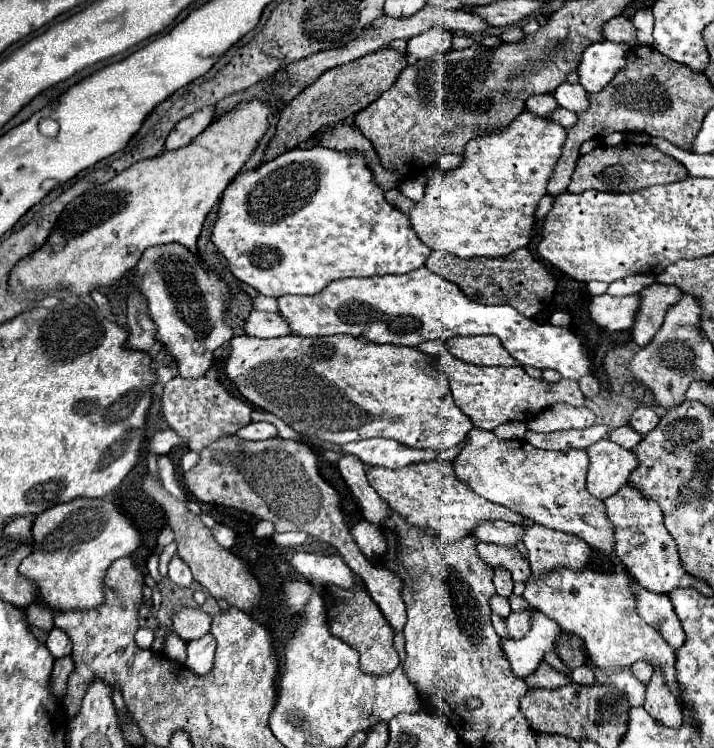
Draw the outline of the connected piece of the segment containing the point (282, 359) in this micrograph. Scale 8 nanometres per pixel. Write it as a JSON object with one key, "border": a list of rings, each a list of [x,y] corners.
{"border":[[[248,334],[230,340],[230,358],[226,362],[228,380],[240,394],[266,412],[282,418],[290,428],[310,438],[330,444],[348,444],[364,438],[392,438],[410,448],[434,448],[438,452],[460,444],[474,428],[472,420],[454,404],[448,376],[438,370],[436,360],[408,346],[374,344],[364,338],[344,334],[302,338],[296,334],[282,338],[254,338]]]}

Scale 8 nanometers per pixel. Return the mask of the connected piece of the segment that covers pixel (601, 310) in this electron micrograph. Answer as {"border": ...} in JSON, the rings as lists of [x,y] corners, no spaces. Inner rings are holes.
{"border":[[[602,294],[602,296],[594,296],[588,306],[592,320],[608,332],[632,328],[638,308],[640,308],[638,294],[625,297]]]}

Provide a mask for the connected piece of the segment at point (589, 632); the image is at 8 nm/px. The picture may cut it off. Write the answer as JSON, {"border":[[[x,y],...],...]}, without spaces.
{"border":[[[558,568],[548,576],[544,574],[540,580],[528,582],[524,598],[532,608],[556,620],[564,630],[580,636],[590,654],[590,662],[598,668],[612,672],[612,668],[630,668],[634,662],[644,660],[664,672],[672,694],[678,696],[674,670],[676,654],[658,634],[658,630],[648,626],[636,614],[634,594],[630,592],[626,574],[620,568],[616,570],[616,576],[606,576],[592,568],[586,568],[582,572]]]}

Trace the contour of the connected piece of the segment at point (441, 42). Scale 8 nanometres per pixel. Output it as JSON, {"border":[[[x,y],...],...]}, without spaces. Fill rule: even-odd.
{"border":[[[432,28],[430,32],[418,34],[408,40],[406,56],[410,60],[424,60],[424,58],[432,58],[436,54],[444,54],[452,48],[450,40],[452,40],[452,34],[448,30]]]}

